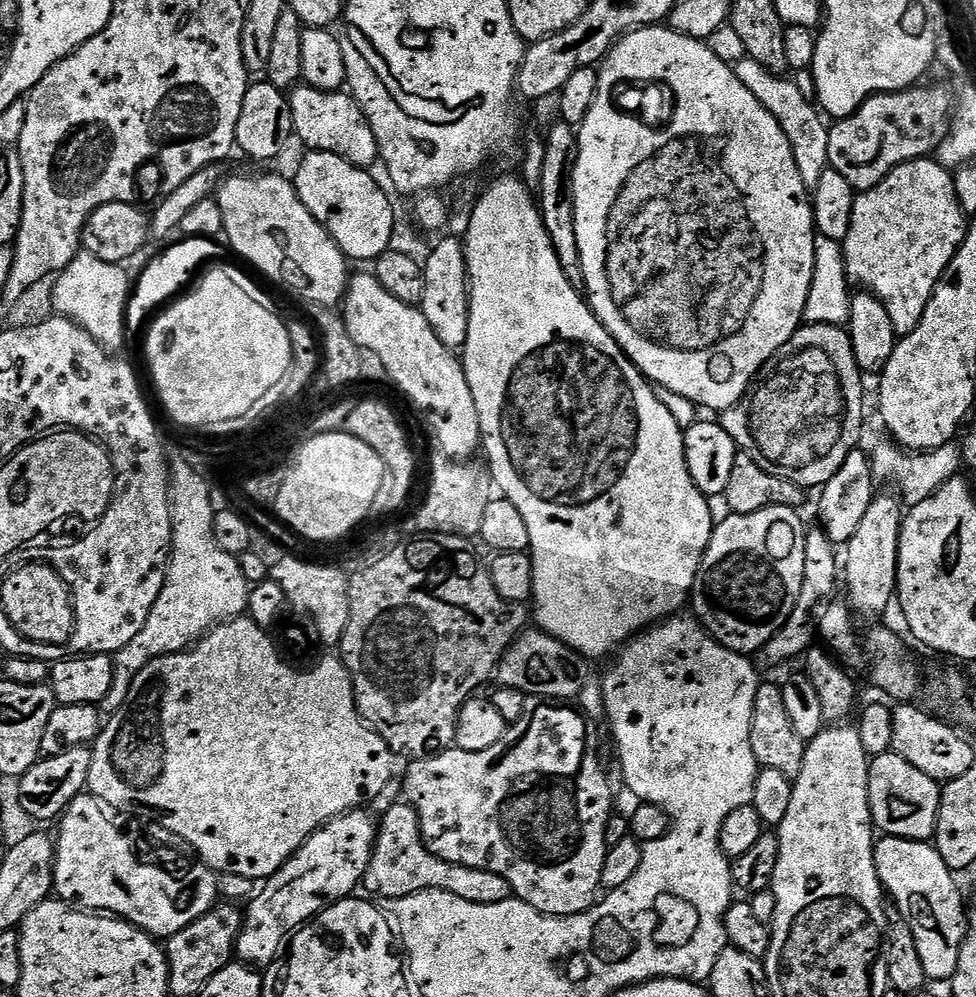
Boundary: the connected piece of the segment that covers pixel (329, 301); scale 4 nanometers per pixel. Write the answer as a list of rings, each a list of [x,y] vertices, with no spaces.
[[[232,176],[219,185],[215,200],[222,206],[223,235],[228,236],[232,248],[244,260],[249,260],[264,276],[281,284],[288,292],[301,296],[308,306],[335,309],[344,299],[350,279],[349,261],[334,238],[302,206],[296,185],[284,176]]]

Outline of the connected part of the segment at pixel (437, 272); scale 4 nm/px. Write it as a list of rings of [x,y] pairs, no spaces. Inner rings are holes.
[[[459,239],[440,240],[432,244],[432,252],[424,266],[426,294],[420,303],[426,322],[438,334],[447,348],[463,349],[466,334],[470,330],[470,310],[468,309],[468,267],[464,257],[464,245]]]

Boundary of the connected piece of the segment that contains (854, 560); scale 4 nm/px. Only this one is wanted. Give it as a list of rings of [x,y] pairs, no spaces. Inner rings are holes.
[[[877,495],[873,499],[870,510],[866,510],[866,515],[862,517],[862,523],[858,526],[858,534],[854,534],[854,538],[850,538],[846,546],[848,565],[845,568],[843,565],[842,576],[843,579],[844,576],[848,579],[846,600],[857,617],[880,616],[894,604],[902,504],[895,495],[893,496]]]

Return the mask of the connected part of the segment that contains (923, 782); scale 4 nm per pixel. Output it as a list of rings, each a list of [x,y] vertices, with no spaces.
[[[897,752],[875,757],[868,765],[868,801],[872,822],[884,836],[907,840],[931,841],[936,835],[941,785],[934,778],[926,778],[922,770],[910,766]]]

